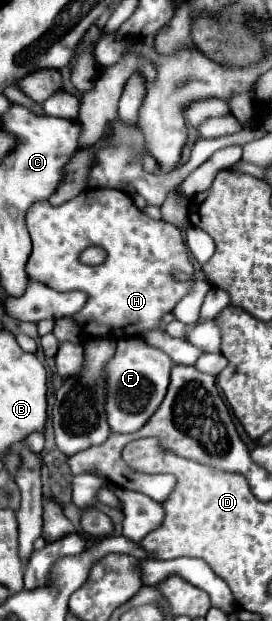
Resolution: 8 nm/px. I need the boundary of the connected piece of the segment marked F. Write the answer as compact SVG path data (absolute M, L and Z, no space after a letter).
M121 338L117 352L103 368L103 380L107 388L107 424L117 434L129 434L139 430L149 416L159 408L169 386L169 356L161 350L153 350L141 338Z

